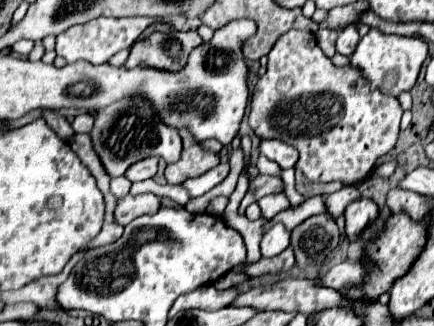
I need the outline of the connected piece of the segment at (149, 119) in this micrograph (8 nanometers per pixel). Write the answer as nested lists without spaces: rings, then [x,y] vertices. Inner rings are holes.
[[[130,96],[130,98],[122,98],[102,110],[70,110],[72,116],[76,114],[94,114],[94,126],[90,130],[90,138],[92,138],[92,146],[104,166],[104,170],[108,172],[110,178],[118,178],[122,176],[132,164],[144,160],[144,158],[152,158],[152,156],[160,156],[166,160],[166,164],[176,162],[176,158],[180,158],[180,136],[178,130],[166,126],[158,112],[154,110],[152,102],[146,98],[138,98],[138,96]]]

